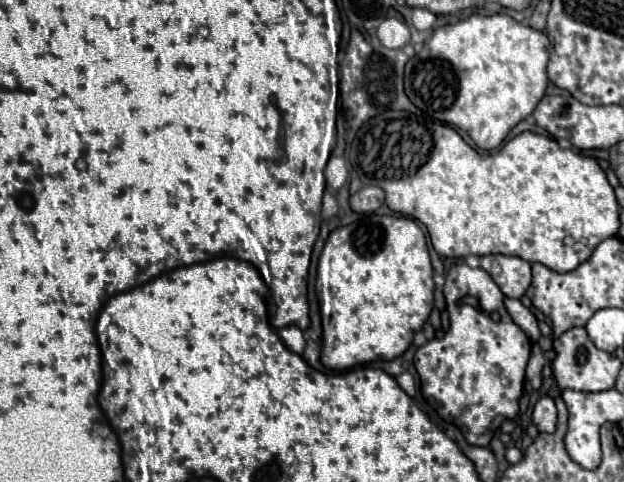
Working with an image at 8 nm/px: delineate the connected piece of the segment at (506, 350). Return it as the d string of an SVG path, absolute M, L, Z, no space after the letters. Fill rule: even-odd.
M456 264L446 276L444 284L444 296L446 296L446 308L450 312L450 328L444 338L434 338L426 342L418 352L414 354L414 366L420 376L422 396L430 398L430 406L438 412L440 418L456 424L462 430L462 436L470 446L488 446L494 432L500 428L504 420L512 420L519 411L520 396L524 390L524 370L530 358L532 340L510 320L502 318L500 322L492 322L486 312L498 312L508 314L504 308L504 294L494 284L494 280L482 270L482 268L470 268L466 264ZM464 296L474 296L480 302L480 308L484 312L476 312L474 306L460 304Z

